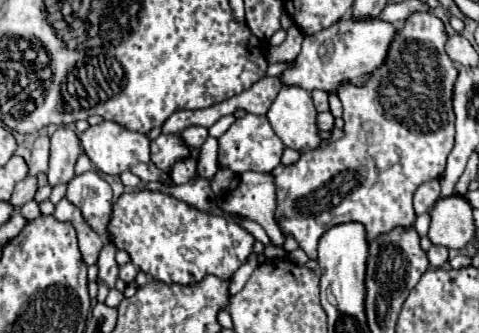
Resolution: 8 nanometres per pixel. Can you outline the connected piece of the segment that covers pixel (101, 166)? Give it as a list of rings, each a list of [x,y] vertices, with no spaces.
[[[104,121],[102,125],[90,127],[88,131],[84,131],[80,135],[80,143],[84,147],[84,153],[90,157],[90,161],[94,163],[94,167],[100,173],[106,175],[120,175],[124,171],[130,171],[134,175],[140,177],[140,181],[150,183],[150,181],[168,181],[168,175],[164,171],[160,171],[156,165],[152,165],[150,161],[150,141],[144,133],[132,133],[112,121]]]

